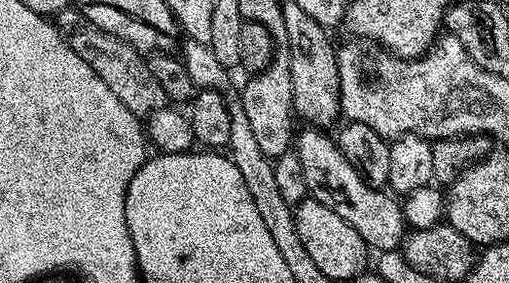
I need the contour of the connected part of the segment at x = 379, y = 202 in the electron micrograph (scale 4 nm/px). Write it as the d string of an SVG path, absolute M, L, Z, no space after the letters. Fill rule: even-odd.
M304 127L294 137L294 152L302 163L302 175L308 188L308 197L334 211L334 215L346 219L358 235L368 244L369 250L399 250L406 236L406 222L401 202L391 192L367 185L350 167L346 155L337 147L335 140L323 128Z

